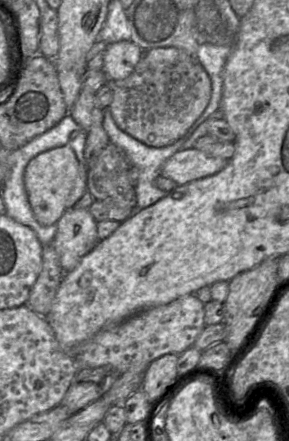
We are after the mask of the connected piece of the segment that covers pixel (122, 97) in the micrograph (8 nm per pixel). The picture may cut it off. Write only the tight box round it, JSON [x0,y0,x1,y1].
[107,51,211,147]

